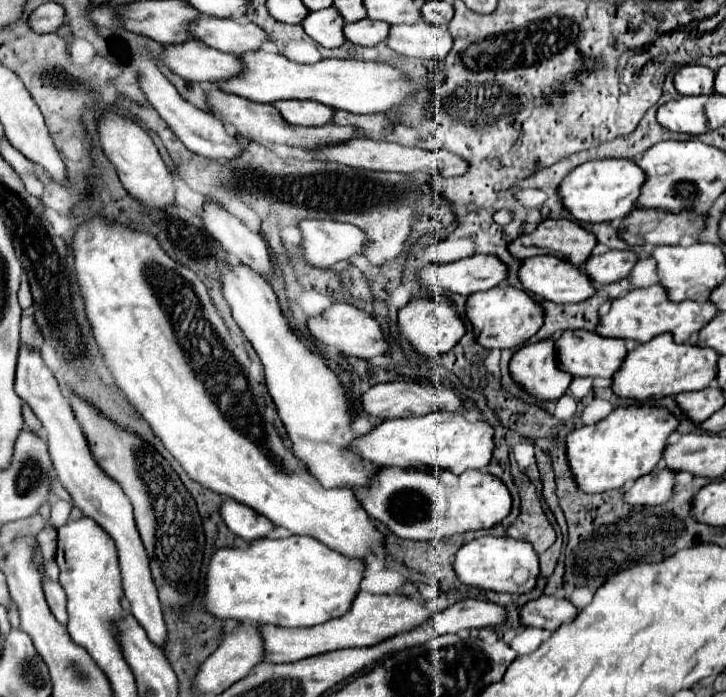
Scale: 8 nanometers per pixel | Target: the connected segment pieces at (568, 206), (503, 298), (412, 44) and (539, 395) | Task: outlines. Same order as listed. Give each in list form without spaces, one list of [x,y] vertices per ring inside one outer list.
[[[596,160],[574,168],[558,186],[560,204],[578,222],[620,222],[634,210],[644,172],[632,160]]]
[[[508,284],[470,294],[466,300],[466,316],[472,322],[476,342],[480,342],[488,350],[522,346],[542,326],[542,308],[538,306],[538,302],[532,300],[524,290],[512,288]]]
[[[426,20],[416,24],[398,24],[390,26],[386,44],[408,58],[428,58],[444,60],[452,48],[452,36],[448,30],[438,28]]]
[[[540,340],[522,346],[510,360],[512,380],[538,402],[552,402],[566,394],[572,380],[556,362],[554,340]]]

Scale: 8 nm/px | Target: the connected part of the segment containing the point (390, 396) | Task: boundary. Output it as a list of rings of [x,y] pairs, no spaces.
[[[388,382],[388,384],[376,384],[370,390],[362,394],[362,406],[364,412],[374,418],[410,418],[410,416],[422,416],[436,410],[446,412],[458,412],[462,408],[460,398],[450,388],[440,386],[428,386],[428,384],[414,384],[414,382]]]

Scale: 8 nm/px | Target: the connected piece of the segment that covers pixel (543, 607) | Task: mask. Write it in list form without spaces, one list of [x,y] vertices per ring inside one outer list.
[[[540,596],[538,600],[526,602],[522,606],[520,624],[556,632],[562,624],[574,620],[576,614],[578,610],[570,600],[556,596]]]

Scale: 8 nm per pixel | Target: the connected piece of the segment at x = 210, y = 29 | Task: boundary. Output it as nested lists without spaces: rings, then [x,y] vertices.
[[[198,16],[198,20],[188,26],[188,32],[210,48],[218,48],[222,52],[238,56],[250,50],[258,50],[260,44],[268,40],[262,28],[252,22],[244,22],[244,18]]]

